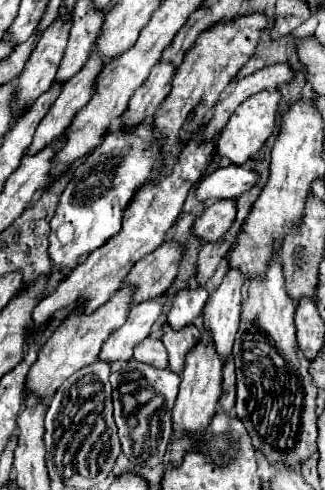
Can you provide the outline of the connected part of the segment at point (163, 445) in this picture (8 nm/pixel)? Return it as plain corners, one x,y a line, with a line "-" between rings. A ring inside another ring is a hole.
149,336
145,342
141,342
135,348
135,360
127,362
121,370
111,374
115,424
117,424
117,434
121,440
121,450
125,452
125,456
137,466
155,468
161,464
167,452
169,438
173,434
171,410
177,398
179,376
167,368
169,366
167,352
161,340
157,338
-
157,368
165,368
165,370
157,370

